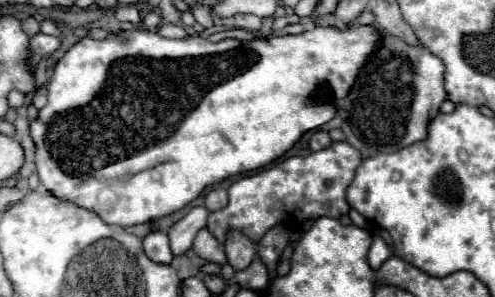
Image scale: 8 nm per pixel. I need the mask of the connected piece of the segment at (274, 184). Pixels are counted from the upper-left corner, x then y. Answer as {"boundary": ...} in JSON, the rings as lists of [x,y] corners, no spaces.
{"boundary":[[[333,142],[329,148],[311,152],[309,156],[285,158],[269,168],[243,176],[229,186],[229,204],[209,214],[207,230],[219,242],[225,242],[225,234],[231,228],[243,232],[251,242],[259,242],[269,228],[283,224],[287,214],[301,222],[317,220],[321,216],[341,218],[351,210],[345,200],[345,190],[351,184],[355,168],[361,160],[359,150],[347,142]]]}

